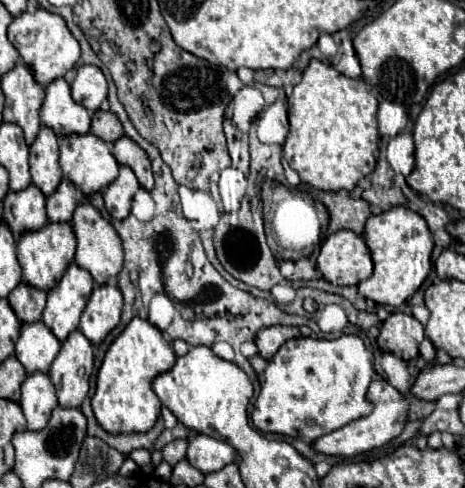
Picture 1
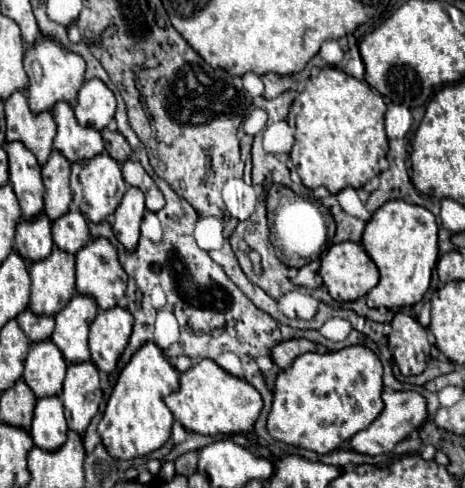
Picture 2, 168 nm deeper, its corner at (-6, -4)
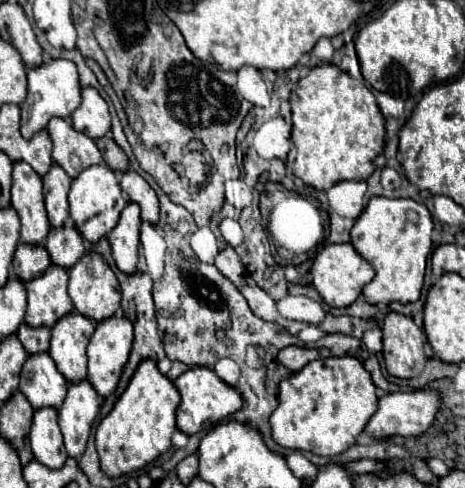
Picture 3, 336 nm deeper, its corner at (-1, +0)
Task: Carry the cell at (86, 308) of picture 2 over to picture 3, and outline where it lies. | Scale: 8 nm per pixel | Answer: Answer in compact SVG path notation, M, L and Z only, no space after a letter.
M70 312L62 316L52 328L52 340L48 352L68 382L78 382L86 378L86 346L90 340L90 332L94 332L94 322L82 316L80 312Z

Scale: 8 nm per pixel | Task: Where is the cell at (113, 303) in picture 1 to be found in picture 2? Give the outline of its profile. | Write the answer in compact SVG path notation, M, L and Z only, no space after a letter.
M121 306L101 310L97 314L89 330L91 362L97 366L97 370L111 374L117 368L117 360L127 346L131 328L133 316Z

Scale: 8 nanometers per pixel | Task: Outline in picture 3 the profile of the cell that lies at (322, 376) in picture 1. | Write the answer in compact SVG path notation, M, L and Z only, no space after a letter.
M344 354L314 360L280 382L278 408L270 416L272 438L284 448L334 456L356 442L376 408L376 386L358 358Z

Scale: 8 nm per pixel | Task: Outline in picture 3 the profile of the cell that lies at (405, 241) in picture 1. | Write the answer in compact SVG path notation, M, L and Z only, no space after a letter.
M370 198L368 206L352 228L352 246L356 252L370 262L376 276L364 286L364 298L370 304L390 302L416 302L420 298L424 270L428 256L433 250L432 236L434 223L428 208L408 198Z

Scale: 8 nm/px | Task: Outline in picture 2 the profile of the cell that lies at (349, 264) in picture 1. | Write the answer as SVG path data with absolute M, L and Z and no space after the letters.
M355 242L333 244L327 250L327 254L321 258L319 274L321 274L323 284L325 284L325 288L329 290L331 298L335 302L353 302L353 300L365 296L379 282L379 270L377 270L377 266L367 256L367 252L363 250L363 246L361 244L355 244Z

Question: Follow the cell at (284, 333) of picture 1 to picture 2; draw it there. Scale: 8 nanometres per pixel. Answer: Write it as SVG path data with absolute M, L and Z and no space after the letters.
M287 340L271 350L271 358L279 368L287 370L303 352L317 352L317 346L309 340Z

